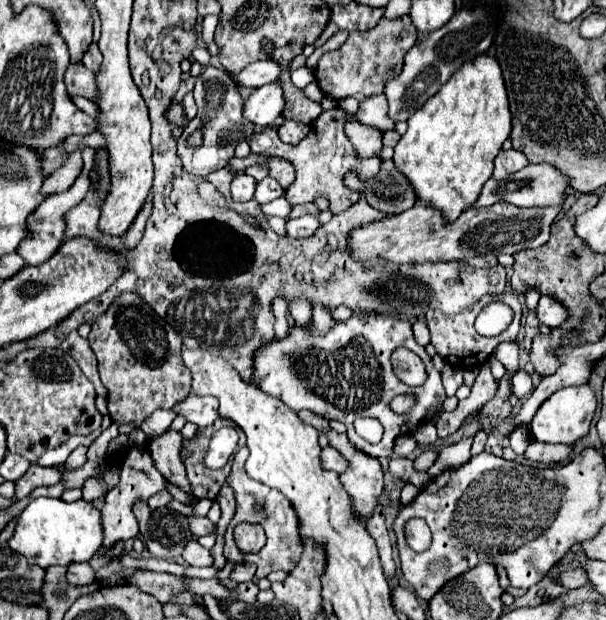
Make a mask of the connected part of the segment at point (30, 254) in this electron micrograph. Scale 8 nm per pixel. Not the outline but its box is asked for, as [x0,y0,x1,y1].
[18,147,95,266]

